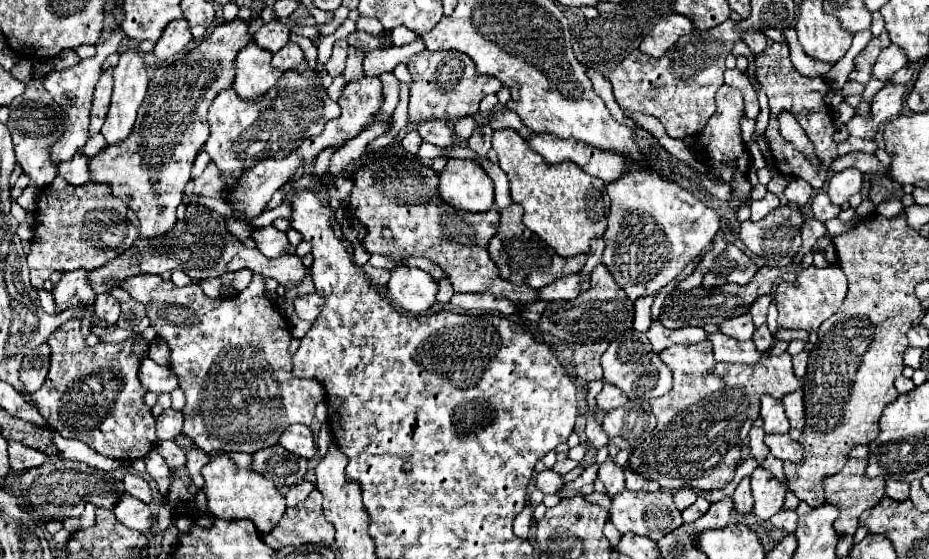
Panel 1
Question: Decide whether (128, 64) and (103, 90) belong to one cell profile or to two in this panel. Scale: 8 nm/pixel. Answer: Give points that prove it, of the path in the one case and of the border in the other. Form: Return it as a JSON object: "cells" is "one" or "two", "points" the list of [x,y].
{"cells":"two","points":[[100,132],[103,123],[105,122],[106,114],[108,113],[110,107],[111,95],[113,92],[113,67]]}

